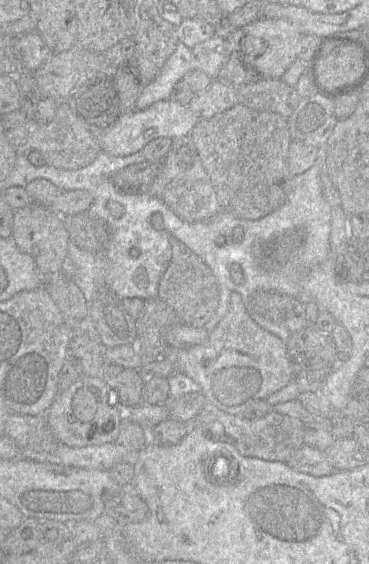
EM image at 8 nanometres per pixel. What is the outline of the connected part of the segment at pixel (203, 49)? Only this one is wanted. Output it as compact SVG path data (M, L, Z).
M213 36L192 48L191 69L201 70L212 79L217 79L226 61L225 39Z

